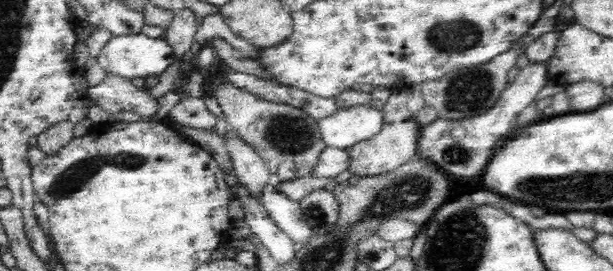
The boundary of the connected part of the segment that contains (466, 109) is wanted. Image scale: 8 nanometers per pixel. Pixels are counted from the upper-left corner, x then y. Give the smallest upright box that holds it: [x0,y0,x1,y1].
[417,40,522,120]

